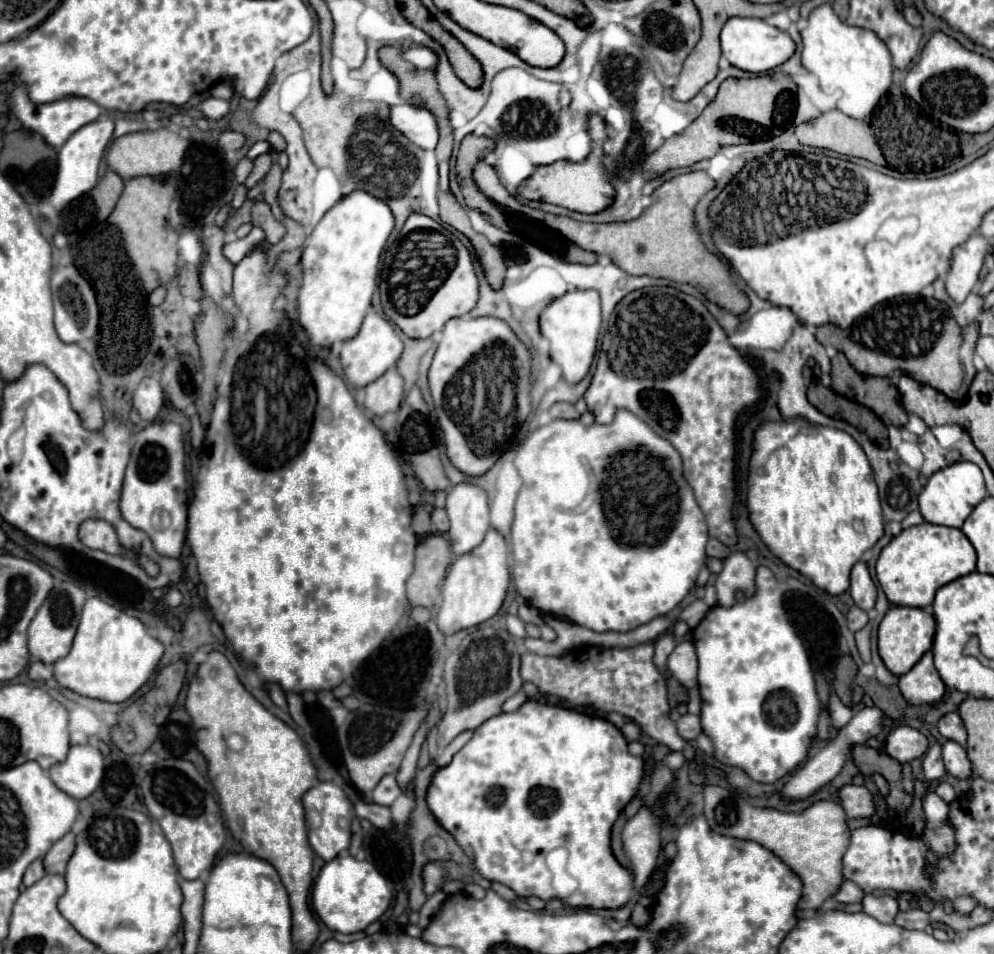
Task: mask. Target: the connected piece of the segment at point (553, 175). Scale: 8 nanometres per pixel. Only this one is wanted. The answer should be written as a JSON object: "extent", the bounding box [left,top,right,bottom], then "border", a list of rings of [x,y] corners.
{"extent":[518,115,614,213],"border":[[[592,115],[588,119],[590,125],[590,137],[592,137],[592,153],[584,163],[572,163],[572,161],[556,161],[552,165],[544,165],[538,167],[534,171],[534,175],[530,175],[520,187],[518,187],[518,195],[530,201],[546,201],[552,205],[560,205],[566,207],[570,211],[578,211],[578,213],[600,213],[604,209],[608,209],[614,203],[614,187],[610,185],[604,167],[602,167],[602,159],[604,159],[604,151],[602,145],[608,139],[606,135],[606,123],[602,117]]]}

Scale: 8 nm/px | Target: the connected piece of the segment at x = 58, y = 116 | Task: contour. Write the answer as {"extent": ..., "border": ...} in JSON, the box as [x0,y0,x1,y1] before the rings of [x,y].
{"extent":[8,83,102,149],"border":[[[16,83],[14,89],[10,91],[10,95],[8,95],[8,109],[22,123],[22,127],[40,133],[56,149],[60,149],[68,141],[68,137],[72,133],[76,133],[82,125],[92,123],[92,121],[96,121],[102,115],[102,107],[98,107],[92,99],[86,99],[86,97],[70,95],[70,97],[64,97],[64,99],[58,99],[58,101],[52,101],[52,103],[42,103],[42,105],[32,103],[30,97],[28,97],[26,87],[22,83]]]}

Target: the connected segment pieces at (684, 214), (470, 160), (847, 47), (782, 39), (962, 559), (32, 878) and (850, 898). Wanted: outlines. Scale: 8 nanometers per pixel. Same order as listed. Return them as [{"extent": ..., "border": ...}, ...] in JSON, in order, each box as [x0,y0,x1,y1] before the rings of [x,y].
[{"extent":[534,171,750,315],"border":[[[706,171],[678,175],[654,191],[654,203],[650,205],[650,209],[646,209],[646,213],[642,213],[642,217],[624,223],[580,223],[570,217],[542,213],[538,209],[534,209],[534,217],[542,219],[548,227],[560,231],[578,247],[594,251],[598,255],[610,255],[610,259],[630,275],[664,277],[670,281],[694,285],[708,301],[734,315],[744,315],[750,307],[748,297],[736,287],[728,265],[704,247],[694,219],[698,201],[714,187],[716,181]]]},{"extent":[456,135,496,185],"border":[[[466,135],[460,151],[458,151],[458,159],[456,159],[456,173],[458,173],[458,181],[466,185],[466,181],[472,181],[472,171],[476,161],[480,161],[484,155],[492,153],[496,147],[496,141],[490,137],[476,137],[476,135]]]},{"extent":[802,5,892,119],"border":[[[822,5],[818,9],[814,9],[808,17],[808,27],[802,29],[802,41],[804,41],[804,49],[802,49],[802,65],[812,71],[819,81],[820,91],[824,94],[834,95],[836,97],[836,107],[842,113],[846,113],[848,117],[854,119],[866,119],[878,105],[878,99],[882,95],[886,95],[886,91],[892,85],[892,55],[886,47],[886,43],[868,29],[860,29],[860,27],[850,27],[846,23],[842,23],[830,5]]]},{"extent":[720,17,796,73],"border":[[[730,17],[720,33],[720,43],[722,43],[722,55],[738,69],[748,71],[748,73],[764,73],[770,71],[784,61],[788,61],[794,51],[796,43],[792,37],[772,25],[768,25],[762,19],[744,19],[744,17]]]},{"extent":[876,523,976,607],"border":[[[920,523],[896,535],[876,561],[876,577],[890,605],[898,607],[930,607],[936,589],[964,577],[976,569],[976,553],[968,537],[960,529]]]},{"extent":[22,859,46,887],"border":[[[36,859],[28,869],[26,869],[26,873],[24,873],[24,877],[22,877],[22,883],[24,883],[24,887],[30,887],[30,885],[34,885],[38,879],[42,879],[46,873],[44,873],[44,869],[42,869],[42,859]]]},{"extent":[834,881,864,903],"border":[[[842,881],[838,893],[834,895],[838,903],[860,903],[862,897],[864,897],[862,889],[858,889],[858,885],[854,885],[852,881]]]}]

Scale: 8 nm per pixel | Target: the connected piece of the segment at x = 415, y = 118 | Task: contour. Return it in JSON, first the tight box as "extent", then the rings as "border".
{"extent":[390,105,438,149],"border":[[[394,105],[390,109],[390,123],[422,149],[434,149],[438,145],[436,117],[424,107]]]}

